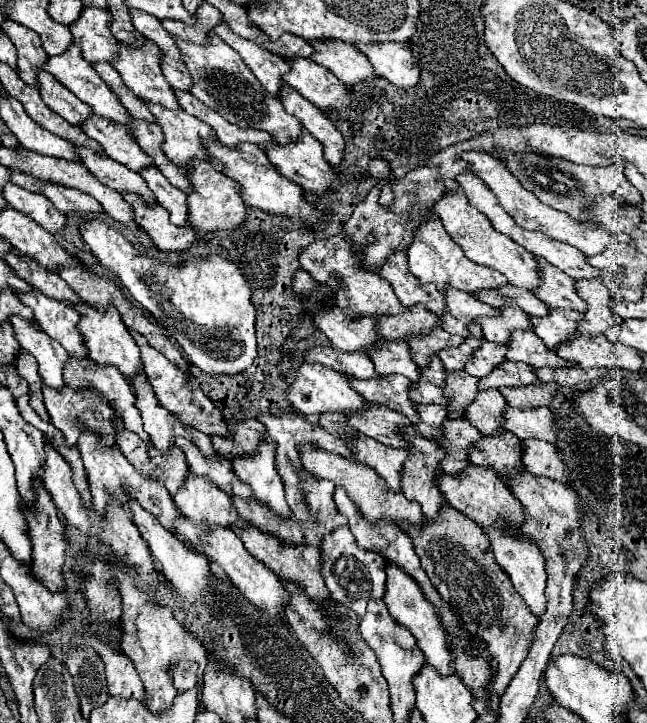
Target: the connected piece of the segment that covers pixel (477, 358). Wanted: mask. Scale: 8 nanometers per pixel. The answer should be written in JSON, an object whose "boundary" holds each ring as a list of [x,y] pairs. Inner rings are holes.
{"boundary":[[[483,337],[481,347],[475,349],[471,359],[465,363],[465,373],[473,377],[485,377],[485,373],[491,373],[493,367],[497,367],[505,359],[505,345],[493,345],[493,341],[487,341]]]}

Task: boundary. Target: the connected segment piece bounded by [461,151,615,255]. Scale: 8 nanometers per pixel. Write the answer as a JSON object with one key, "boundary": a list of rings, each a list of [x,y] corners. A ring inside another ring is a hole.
{"boundary":[[[467,151],[467,153],[461,155],[461,159],[467,161],[467,163],[471,165],[471,171],[473,171],[479,179],[483,179],[483,181],[489,185],[489,189],[497,195],[501,207],[513,217],[513,221],[515,221],[519,227],[531,229],[531,231],[541,231],[541,233],[545,233],[545,235],[549,235],[549,237],[553,237],[553,239],[557,239],[557,241],[565,241],[565,243],[577,247],[579,251],[583,251],[585,255],[597,255],[597,253],[605,251],[609,243],[615,241],[615,239],[613,239],[609,233],[605,233],[603,229],[589,229],[585,223],[577,223],[577,221],[573,221],[569,215],[565,215],[565,213],[557,211],[557,209],[551,209],[551,207],[543,205],[533,193],[529,193],[529,191],[507,171],[505,163],[499,161],[499,159],[495,159],[493,155],[485,153],[485,151]]]}

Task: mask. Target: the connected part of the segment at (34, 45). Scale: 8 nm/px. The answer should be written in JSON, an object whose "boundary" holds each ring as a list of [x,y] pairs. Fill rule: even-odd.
{"boundary":[[[5,19],[3,33],[13,41],[13,45],[17,49],[17,73],[19,73],[19,77],[29,85],[37,85],[35,77],[47,59],[47,53],[41,47],[39,35],[29,31],[21,23],[15,23],[9,19]]]}

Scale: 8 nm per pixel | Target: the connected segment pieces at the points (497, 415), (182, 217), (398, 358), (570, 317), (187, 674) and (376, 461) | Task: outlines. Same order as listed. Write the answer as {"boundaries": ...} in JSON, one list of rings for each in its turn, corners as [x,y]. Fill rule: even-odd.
{"boundaries":[[[[487,389],[487,391],[477,391],[477,401],[465,409],[465,419],[471,421],[483,435],[497,435],[503,431],[501,415],[505,409],[507,401],[497,389]]],[[[151,165],[149,169],[141,169],[139,175],[147,181],[147,187],[153,191],[157,201],[169,211],[173,225],[185,225],[185,221],[187,221],[187,195],[183,191],[179,191],[177,187],[173,187],[155,165]]],[[[381,339],[381,349],[373,349],[373,353],[369,353],[369,359],[381,375],[401,373],[409,381],[419,381],[419,371],[415,361],[411,359],[409,347],[399,341]]],[[[549,309],[549,317],[533,317],[529,315],[529,319],[533,321],[533,333],[537,333],[539,339],[543,339],[543,343],[551,349],[553,345],[571,339],[573,333],[577,331],[579,321],[583,319],[581,313],[577,311],[567,311],[567,309]]],[[[179,661],[175,669],[171,669],[171,681],[179,693],[193,689],[197,685],[197,665],[193,665],[193,661]]],[[[349,431],[347,441],[351,441],[351,459],[375,469],[393,491],[399,491],[399,471],[407,459],[407,449],[393,449],[373,441],[361,433]]]]}

